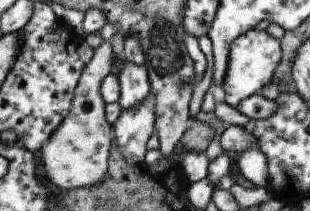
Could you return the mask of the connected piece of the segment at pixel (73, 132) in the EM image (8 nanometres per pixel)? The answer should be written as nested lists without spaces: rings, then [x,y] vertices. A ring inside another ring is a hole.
[[[108,40],[94,50],[91,61],[86,65],[80,79],[76,96],[68,118],[52,134],[50,142],[41,150],[44,177],[65,191],[94,188],[106,180],[110,170],[111,148],[114,142],[114,126],[107,119],[107,102],[102,94],[106,77],[114,72],[115,54]]]

